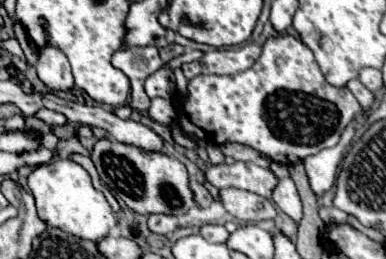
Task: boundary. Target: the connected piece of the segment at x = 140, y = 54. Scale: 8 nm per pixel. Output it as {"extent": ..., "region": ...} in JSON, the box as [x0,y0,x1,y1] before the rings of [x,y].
{"extent":[112,47,162,113],"region":[[[130,47],[128,51],[116,51],[112,57],[112,67],[120,69],[132,83],[130,107],[146,113],[150,107],[150,99],[144,93],[144,79],[162,67],[162,59],[158,57],[156,47]]]}

